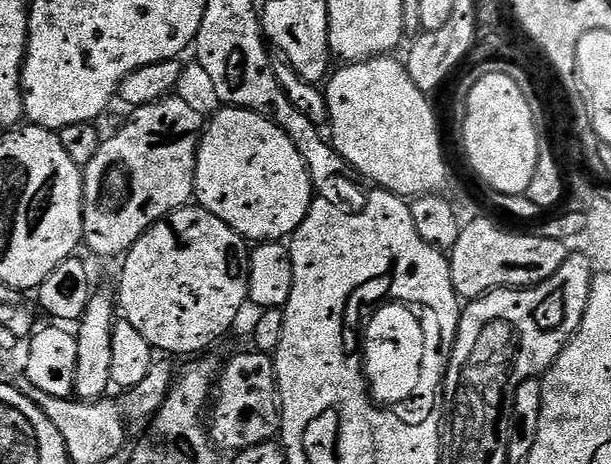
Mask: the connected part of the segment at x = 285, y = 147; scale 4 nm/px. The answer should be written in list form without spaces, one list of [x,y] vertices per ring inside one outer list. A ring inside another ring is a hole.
[[[231,106],[221,107],[221,112],[217,114],[213,120],[207,121],[206,127],[200,138],[200,148],[196,152],[196,187],[194,189],[194,200],[199,207],[205,208],[210,214],[214,214],[218,218],[222,218],[222,222],[226,222],[226,226],[230,226],[240,236],[244,237],[248,242],[280,242],[285,238],[291,237],[296,231],[296,227],[306,218],[306,214],[310,210],[314,199],[314,185],[306,162],[302,158],[302,154],[298,154],[298,150],[294,146],[294,142],[283,132],[273,120],[267,120],[262,114],[251,112],[245,108],[234,108]]]

